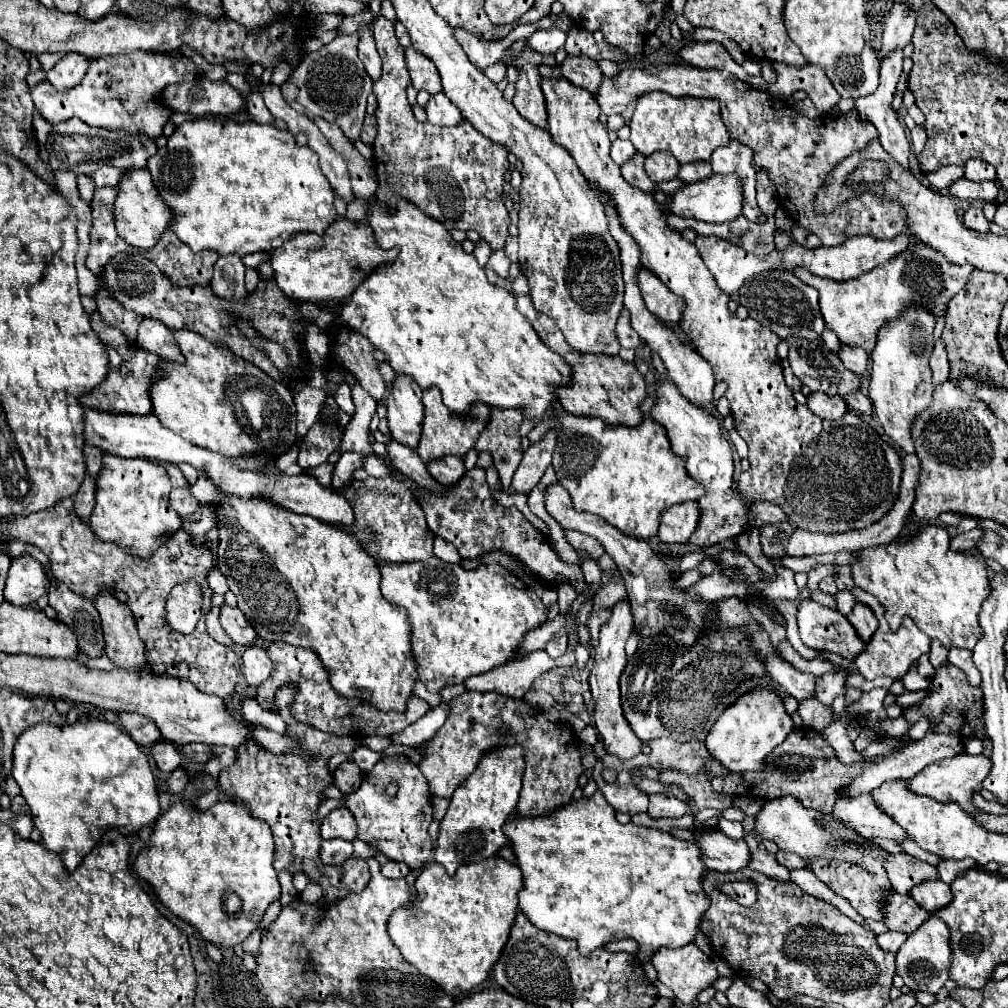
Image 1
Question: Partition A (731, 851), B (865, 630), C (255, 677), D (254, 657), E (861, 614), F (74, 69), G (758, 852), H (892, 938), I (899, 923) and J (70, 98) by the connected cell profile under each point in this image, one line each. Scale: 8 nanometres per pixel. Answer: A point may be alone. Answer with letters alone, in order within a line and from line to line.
A
B E
C D
F
G
H
I
J

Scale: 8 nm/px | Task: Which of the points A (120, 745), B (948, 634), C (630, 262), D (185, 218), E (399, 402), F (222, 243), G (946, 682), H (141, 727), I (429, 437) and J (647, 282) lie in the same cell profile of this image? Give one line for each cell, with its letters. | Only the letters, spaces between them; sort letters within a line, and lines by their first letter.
A
B
C
D F
E
G
H
I
J

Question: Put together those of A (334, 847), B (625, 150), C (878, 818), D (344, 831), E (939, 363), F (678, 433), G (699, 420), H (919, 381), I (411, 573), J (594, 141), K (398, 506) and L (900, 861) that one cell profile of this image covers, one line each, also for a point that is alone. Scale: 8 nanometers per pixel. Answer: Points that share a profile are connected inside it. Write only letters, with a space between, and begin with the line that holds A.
A
B
C
D
E
F G
H
I
J
K
L

